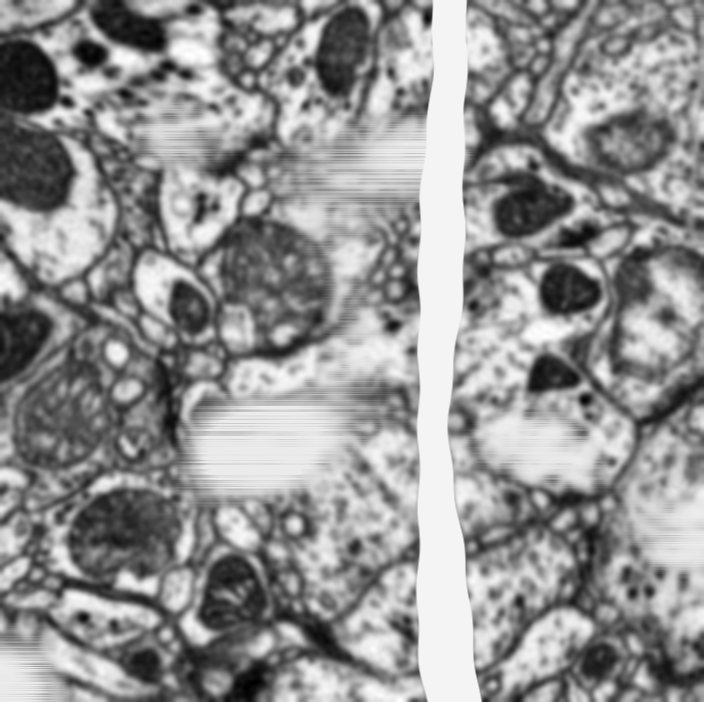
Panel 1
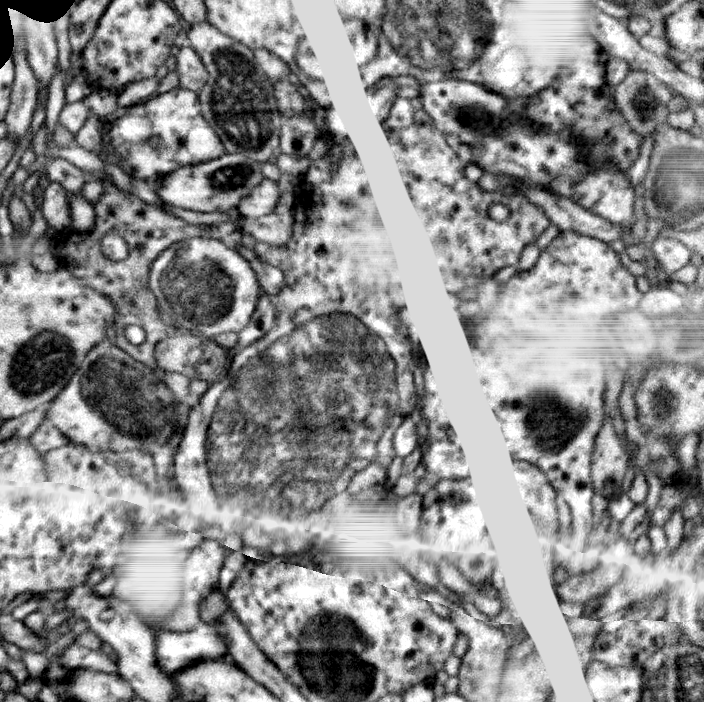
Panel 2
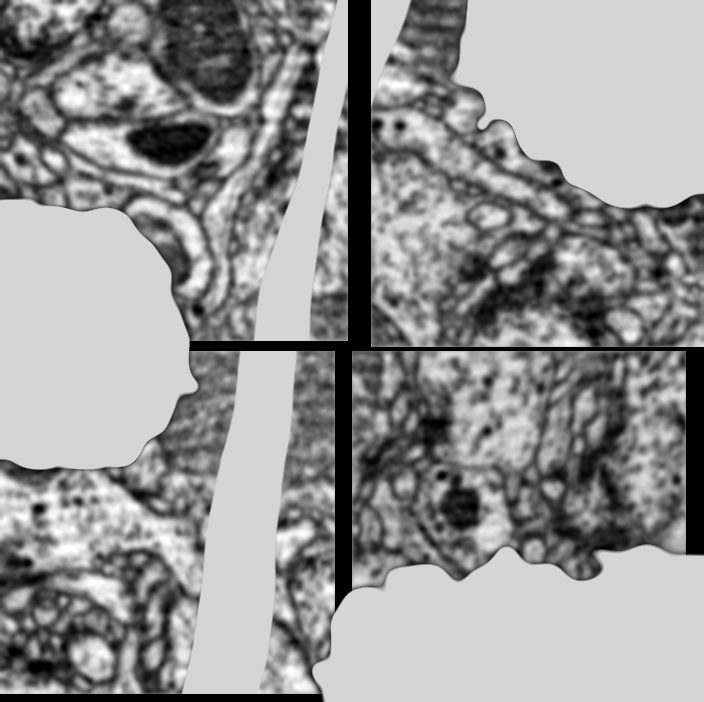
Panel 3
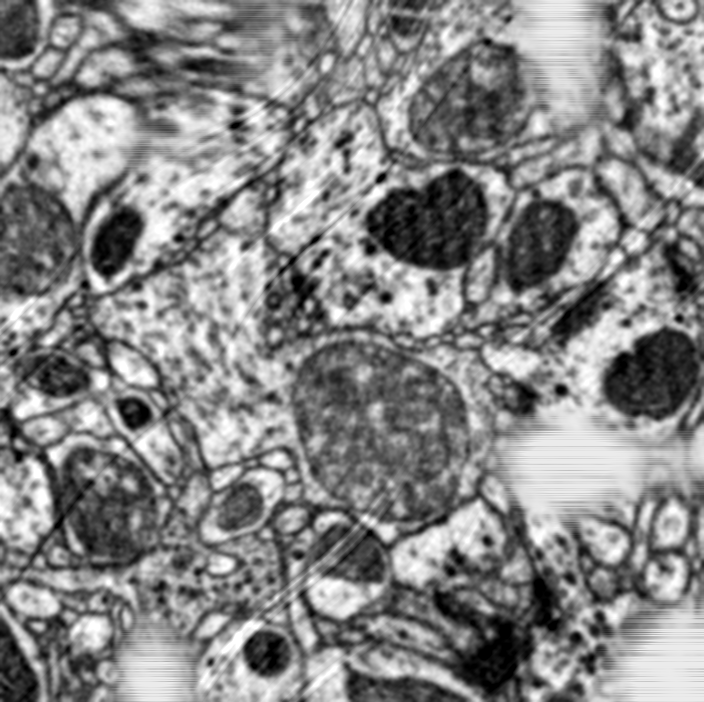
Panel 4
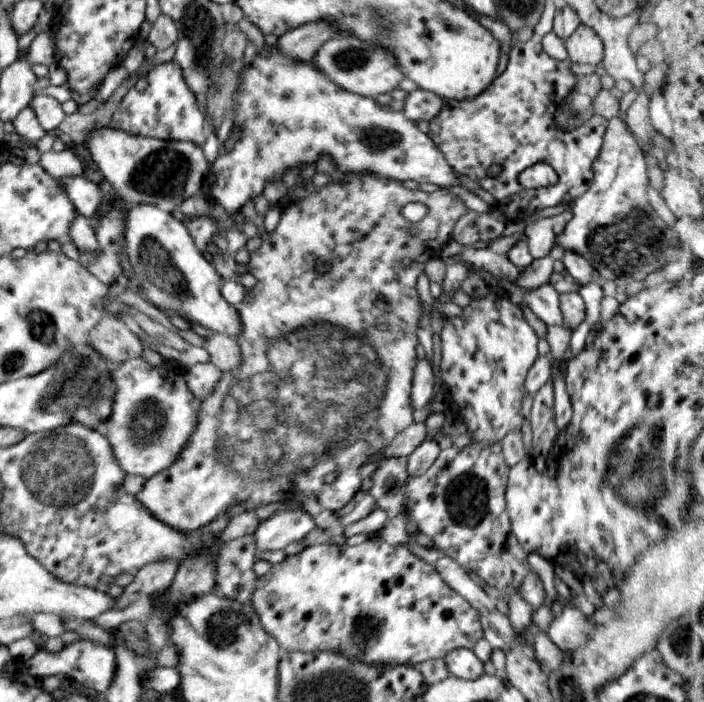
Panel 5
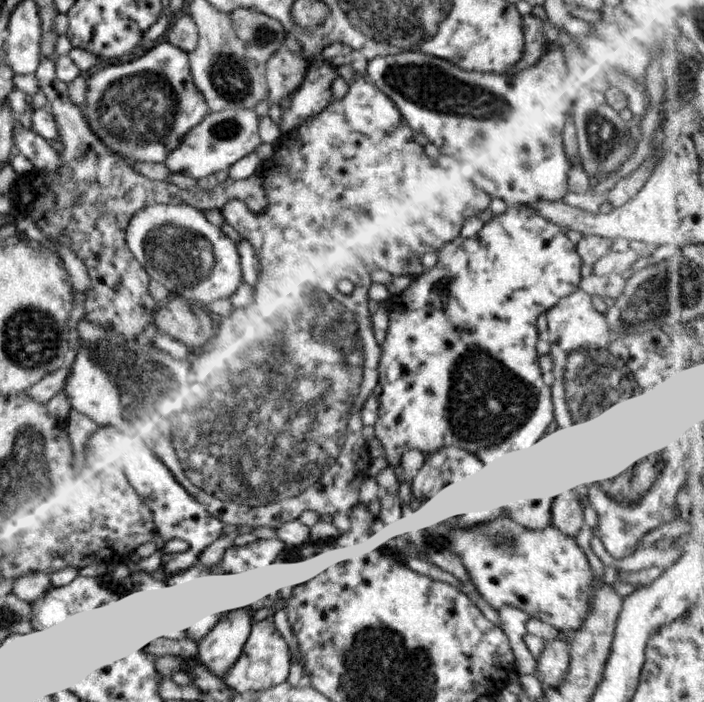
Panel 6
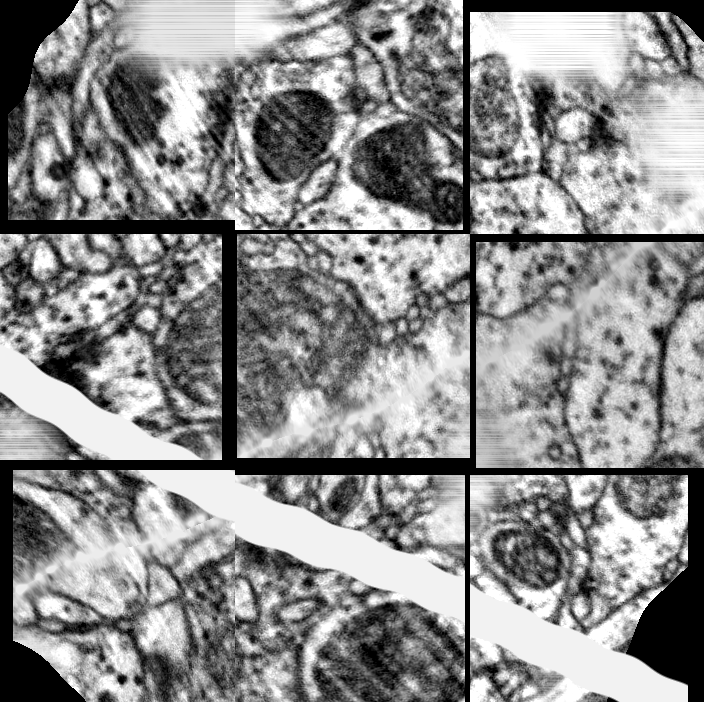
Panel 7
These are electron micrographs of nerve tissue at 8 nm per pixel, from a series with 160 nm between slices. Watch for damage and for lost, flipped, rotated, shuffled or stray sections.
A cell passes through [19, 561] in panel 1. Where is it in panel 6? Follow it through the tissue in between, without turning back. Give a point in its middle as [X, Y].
[22, 35]

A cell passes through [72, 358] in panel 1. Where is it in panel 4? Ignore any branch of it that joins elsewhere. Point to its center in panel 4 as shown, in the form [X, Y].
[170, 592]

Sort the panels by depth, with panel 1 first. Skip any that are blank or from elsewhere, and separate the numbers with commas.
1, 7, 4, 6, 2, 3, 5

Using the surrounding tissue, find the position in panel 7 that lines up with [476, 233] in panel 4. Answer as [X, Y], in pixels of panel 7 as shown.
[346, 159]

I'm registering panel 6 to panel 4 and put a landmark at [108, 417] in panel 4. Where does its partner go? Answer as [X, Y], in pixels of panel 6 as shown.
[227, 103]

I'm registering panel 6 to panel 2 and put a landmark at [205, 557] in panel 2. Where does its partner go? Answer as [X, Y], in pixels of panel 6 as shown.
[237, 552]

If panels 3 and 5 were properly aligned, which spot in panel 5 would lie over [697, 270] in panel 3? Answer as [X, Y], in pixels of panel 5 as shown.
[624, 267]

